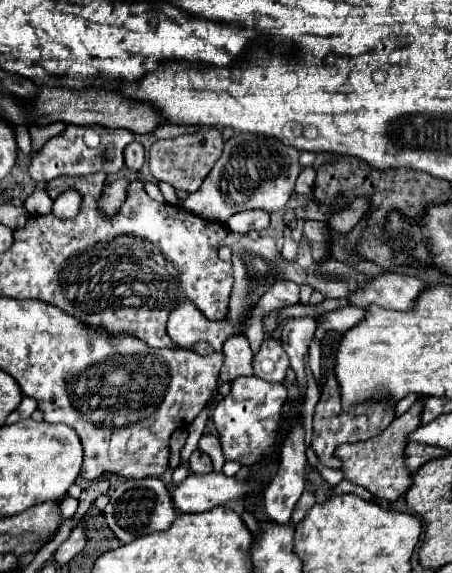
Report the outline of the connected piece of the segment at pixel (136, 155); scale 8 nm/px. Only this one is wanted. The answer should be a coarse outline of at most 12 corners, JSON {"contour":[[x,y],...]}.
{"contour":[[140,142],[126,148],[126,168],[138,172],[144,164]]}

